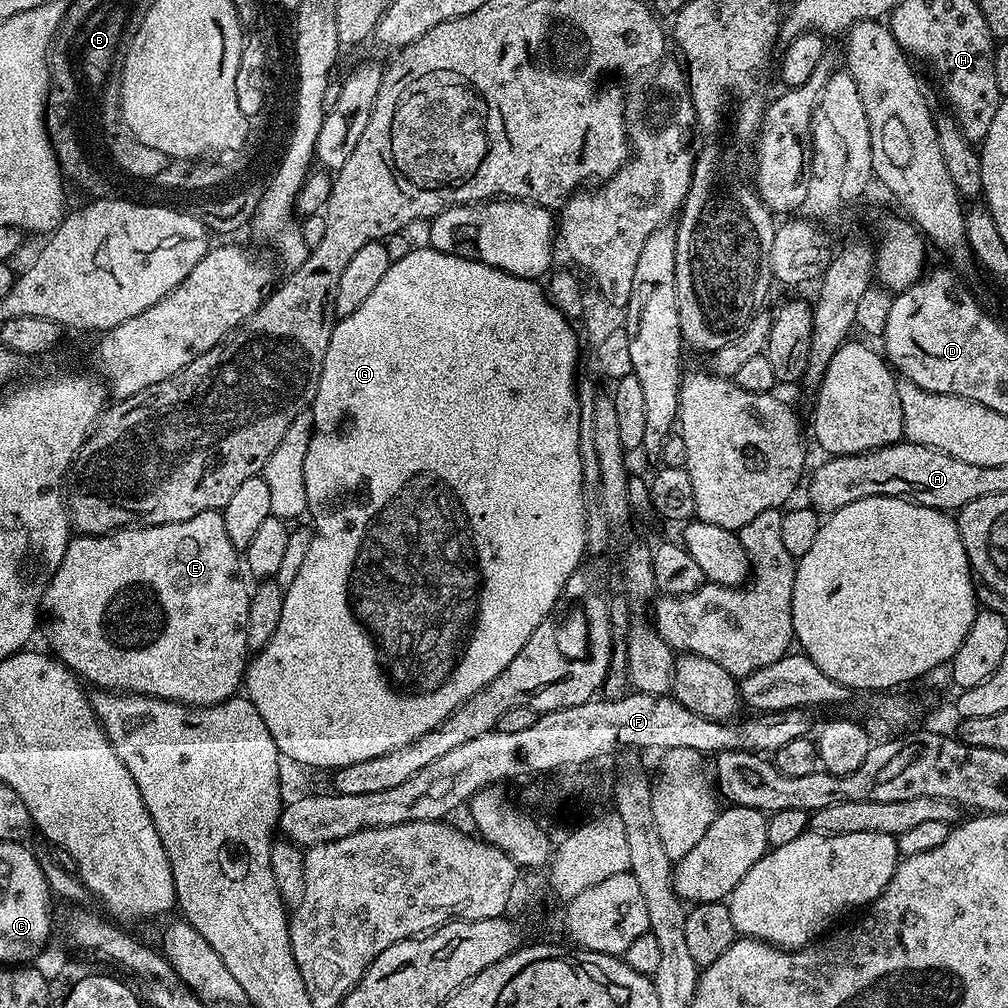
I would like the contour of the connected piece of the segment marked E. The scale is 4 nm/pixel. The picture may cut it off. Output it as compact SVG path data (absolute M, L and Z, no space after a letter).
M219 511L194 514L194 518L186 522L129 526L120 528L117 532L107 532L104 536L76 534L69 539L68 549L62 558L62 566L58 566L54 578L44 592L42 636L44 632L49 646L52 647L49 648L51 655L72 669L77 677L83 678L89 685L97 684L97 689L111 690L116 694L153 696L159 700L187 704L193 708L211 708L214 704L221 704L223 700L232 699L241 691L244 669L248 667L250 659L250 649L246 642L250 588L244 585L243 579L245 580L242 575L241 557L230 542L230 534L226 534L226 522Z

